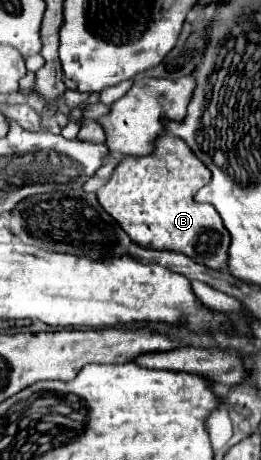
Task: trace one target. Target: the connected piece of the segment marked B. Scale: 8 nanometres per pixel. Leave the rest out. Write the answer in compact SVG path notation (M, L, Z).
M162 133L156 137L150 155L122 157L112 177L96 191L96 197L104 211L118 221L134 243L150 249L184 253L210 269L226 269L230 235L212 205L194 201L196 191L208 181L208 167L190 147L180 137Z

